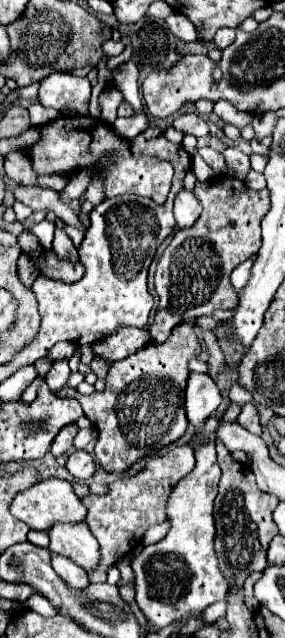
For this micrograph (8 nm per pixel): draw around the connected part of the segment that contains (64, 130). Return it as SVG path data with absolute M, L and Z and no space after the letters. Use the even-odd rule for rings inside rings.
M59 117L57 121L41 127L41 141L27 149L33 169L39 175L71 175L85 167L95 167L105 159L113 159L115 165L109 167L105 177L105 193L107 197L117 197L123 193L149 197L155 203L165 203L171 179L173 179L173 165L165 161L157 161L155 157L133 157L129 145L101 119L91 117Z

